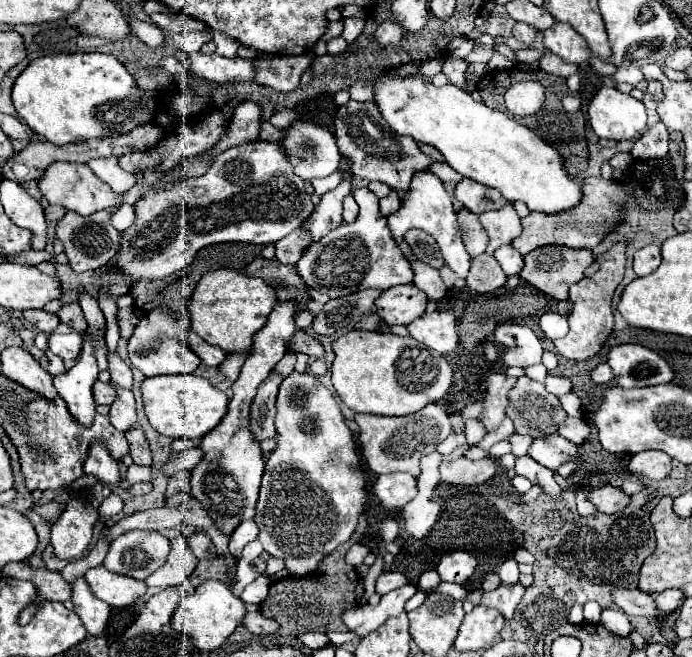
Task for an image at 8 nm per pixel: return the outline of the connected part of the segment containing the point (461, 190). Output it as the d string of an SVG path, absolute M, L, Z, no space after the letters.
M461 179L455 187L455 197L473 213L483 213L489 209L501 209L509 205L509 201L497 191L487 185L479 185L471 179Z

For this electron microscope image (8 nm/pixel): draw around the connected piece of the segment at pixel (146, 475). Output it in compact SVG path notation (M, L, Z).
M131 465L125 473L127 483L139 483L139 481L149 481L151 479L151 469L147 465Z

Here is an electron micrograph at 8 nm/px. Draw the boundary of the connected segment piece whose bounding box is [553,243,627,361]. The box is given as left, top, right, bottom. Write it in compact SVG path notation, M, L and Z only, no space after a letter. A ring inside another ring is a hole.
M617 243L613 245L609 251L597 255L597 263L599 263L599 271L593 277L585 277L581 279L577 285L573 285L569 289L569 299L573 303L573 309L569 313L569 333L559 339L553 341L557 353L569 361L583 361L593 357L595 353L599 353L599 349L603 347L607 335L613 331L613 311L611 311L611 299L613 293L617 289L617 285L623 279L623 271L625 271L625 243Z

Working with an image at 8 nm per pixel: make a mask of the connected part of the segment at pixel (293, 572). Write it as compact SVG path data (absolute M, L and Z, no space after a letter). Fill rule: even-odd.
M293 371L283 379L277 395L275 427L279 435L277 447L271 451L265 465L255 523L261 531L259 541L263 549L273 557L283 559L291 577L305 577L315 573L319 561L355 531L357 517L367 503L365 473L359 463L353 433L345 425L337 401L315 375Z

